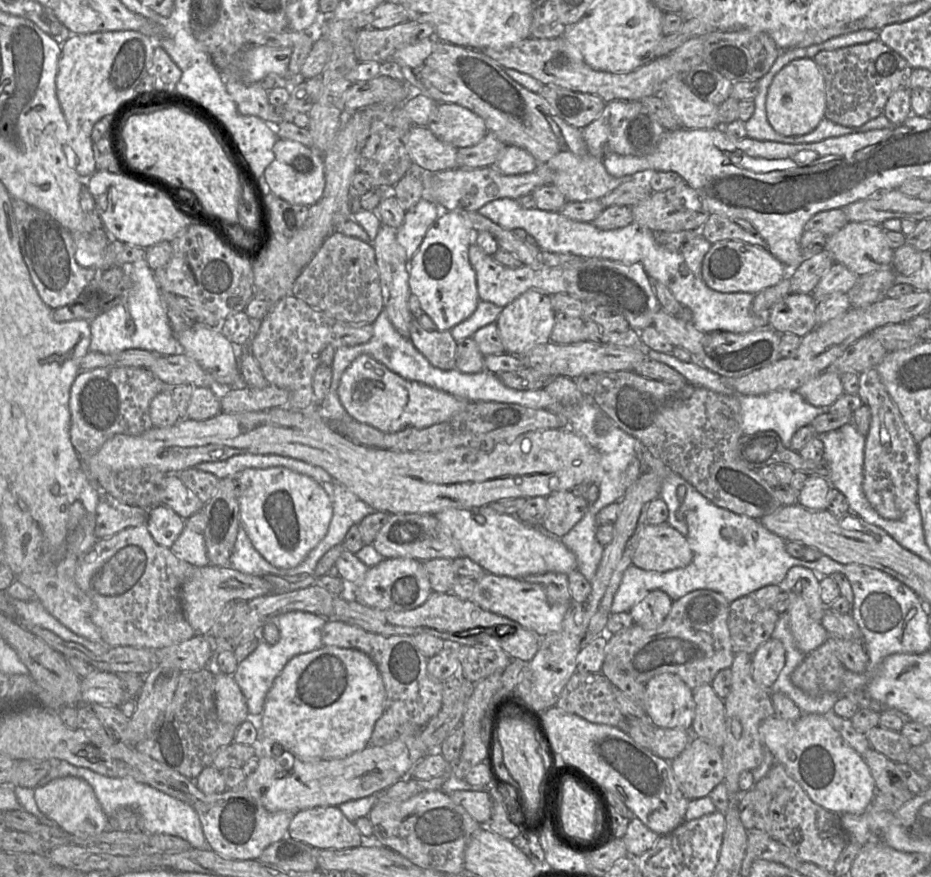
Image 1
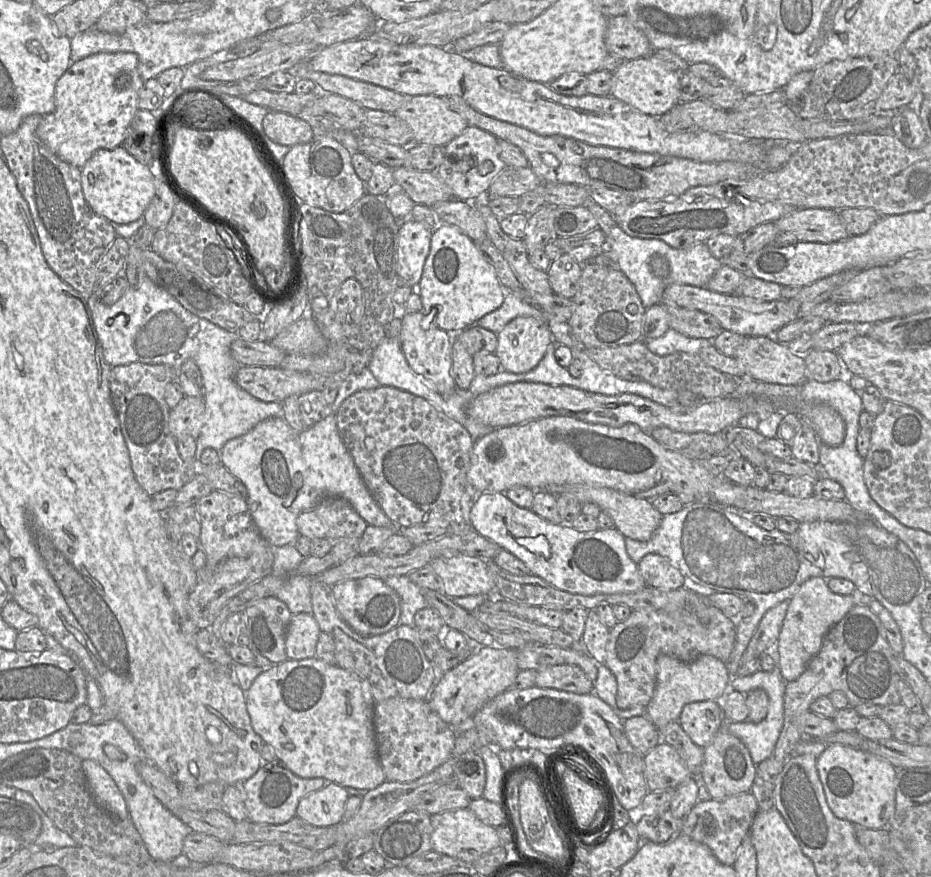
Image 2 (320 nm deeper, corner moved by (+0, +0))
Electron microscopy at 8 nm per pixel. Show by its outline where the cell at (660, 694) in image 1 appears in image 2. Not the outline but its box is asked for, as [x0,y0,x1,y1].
[678,700,724,748]

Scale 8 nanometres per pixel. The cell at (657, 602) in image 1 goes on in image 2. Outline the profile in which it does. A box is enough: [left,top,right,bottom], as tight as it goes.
[638,553,685,591]

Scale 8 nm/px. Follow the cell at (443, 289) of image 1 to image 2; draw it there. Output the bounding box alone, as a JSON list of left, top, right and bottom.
[417,224,506,336]

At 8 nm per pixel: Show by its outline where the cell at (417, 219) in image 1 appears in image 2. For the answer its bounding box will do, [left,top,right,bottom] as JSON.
[396,220,434,290]

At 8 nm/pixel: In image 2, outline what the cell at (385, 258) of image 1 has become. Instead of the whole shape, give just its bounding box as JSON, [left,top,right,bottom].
[398,311,457,394]

